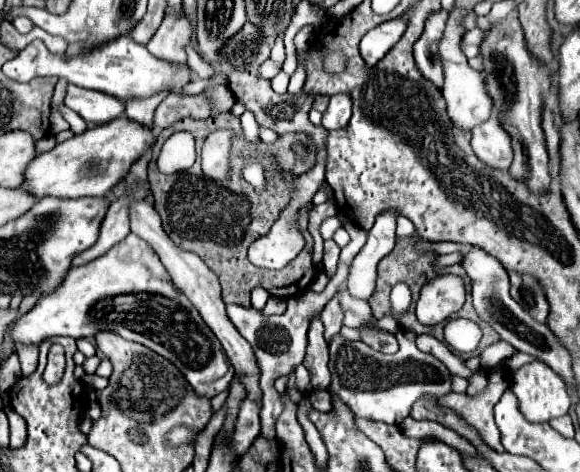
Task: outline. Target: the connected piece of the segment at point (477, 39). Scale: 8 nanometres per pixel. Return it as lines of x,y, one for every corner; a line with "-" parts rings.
471,29
471,31
465,33
465,37
463,37
463,53
469,59
479,55
479,47
483,43
483,37
485,37
485,33
481,29

